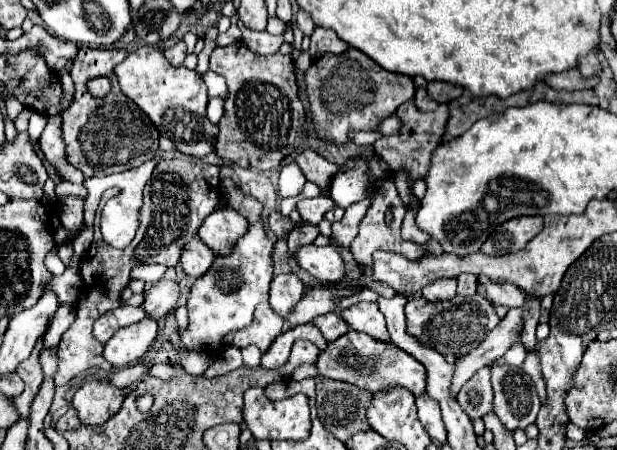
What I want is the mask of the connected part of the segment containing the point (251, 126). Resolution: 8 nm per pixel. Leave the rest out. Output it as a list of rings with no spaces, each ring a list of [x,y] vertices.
[[[243,42],[215,48],[209,68],[223,76],[229,86],[225,114],[219,122],[215,152],[249,170],[275,170],[297,148],[297,140],[307,136],[307,116],[293,76],[291,54],[263,56],[251,52]]]

